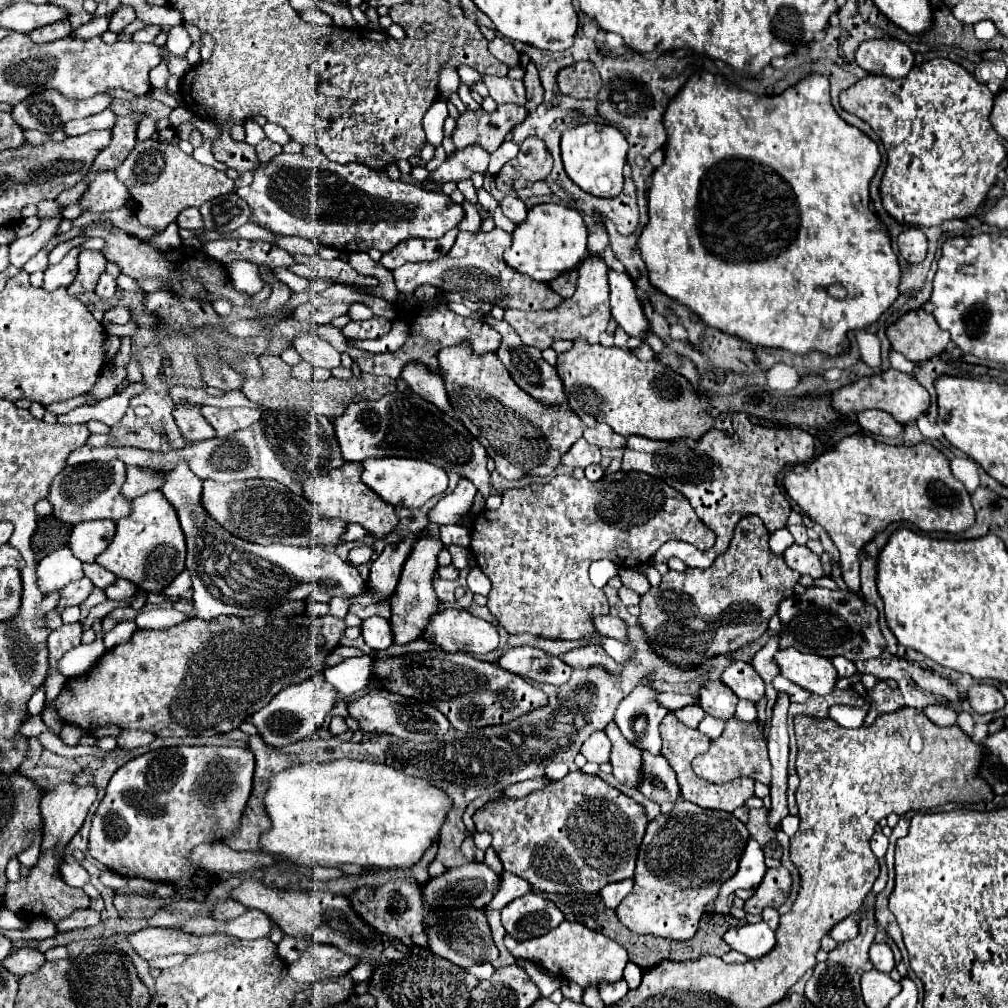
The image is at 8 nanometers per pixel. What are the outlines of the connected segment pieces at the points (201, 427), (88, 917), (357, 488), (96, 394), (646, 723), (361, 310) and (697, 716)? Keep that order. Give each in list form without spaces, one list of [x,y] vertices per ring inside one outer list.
[[[191,403],[177,405],[175,411],[173,411],[173,417],[175,417],[177,425],[179,425],[181,437],[187,443],[205,441],[205,439],[215,437],[215,429],[203,419],[203,415],[199,413],[199,405],[191,405]]]
[[[79,909],[75,911],[69,919],[63,919],[61,923],[57,923],[57,931],[73,931],[73,929],[81,929],[81,927],[93,927],[99,923],[99,913],[93,909]]]
[[[343,463],[339,469],[333,469],[323,477],[313,477],[305,481],[303,485],[305,497],[315,505],[319,513],[323,513],[325,519],[341,519],[345,525],[359,523],[361,527],[365,527],[369,535],[381,539],[391,531],[395,531],[399,519],[391,503],[385,503],[371,489],[367,489],[367,485],[363,485],[361,473],[363,473],[363,463]]]
[[[107,367],[99,373],[99,381],[95,383],[91,391],[87,395],[92,395],[97,401],[107,399],[115,394],[115,387],[125,379],[125,369],[123,367],[115,367],[113,371],[109,371]]]
[[[649,677],[637,685],[631,695],[621,701],[615,713],[615,723],[627,741],[631,741],[641,751],[657,755],[661,751],[661,735],[657,727],[667,715],[667,709],[655,701],[655,691],[645,685],[649,681],[653,679]]]
[[[353,303],[347,311],[347,315],[351,317],[351,321],[365,321],[365,319],[371,319],[373,317],[373,311],[363,305],[363,303]]]
[[[693,704],[693,705],[687,705],[679,710],[676,710],[675,715],[687,725],[687,727],[697,727],[699,725],[699,721],[705,717],[705,713],[703,713],[703,709],[700,707],[700,705]]]

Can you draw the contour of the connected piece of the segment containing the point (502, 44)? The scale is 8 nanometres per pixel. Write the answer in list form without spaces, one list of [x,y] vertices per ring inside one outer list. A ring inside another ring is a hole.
[[[495,37],[491,43],[489,43],[489,51],[501,61],[505,63],[507,67],[517,67],[519,65],[519,53],[517,49],[513,47],[511,41],[503,39],[503,37]]]

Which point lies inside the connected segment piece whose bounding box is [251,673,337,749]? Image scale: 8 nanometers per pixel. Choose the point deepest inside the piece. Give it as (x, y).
(294, 714)

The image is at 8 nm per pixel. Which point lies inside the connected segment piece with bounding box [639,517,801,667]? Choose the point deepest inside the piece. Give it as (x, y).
(701, 613)

